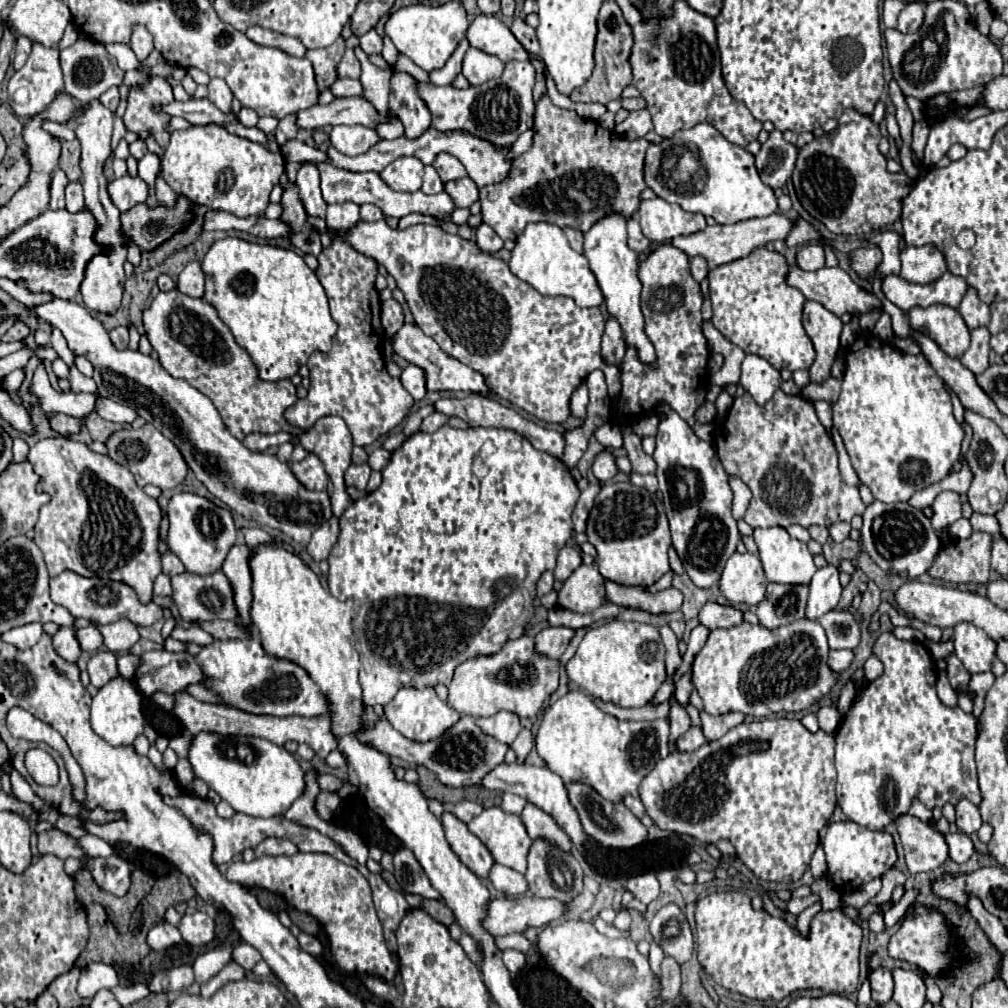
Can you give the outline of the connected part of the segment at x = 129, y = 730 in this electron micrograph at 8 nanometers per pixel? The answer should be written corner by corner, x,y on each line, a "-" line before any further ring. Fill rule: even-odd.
117,676
111,682
107,682
103,688
99,688
91,704
91,726
111,746
133,744
133,740
143,732
145,726
145,716
141,712
141,694
137,686
131,680

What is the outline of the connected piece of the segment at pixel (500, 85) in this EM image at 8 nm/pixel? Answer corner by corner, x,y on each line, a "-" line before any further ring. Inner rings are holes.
529,60
507,62
499,78
489,80
481,86
469,86
467,90
457,90
453,86
419,84
419,96
431,110
435,130
467,130
483,140
491,140
495,146
511,146
519,134
533,126
535,102
533,102
535,68

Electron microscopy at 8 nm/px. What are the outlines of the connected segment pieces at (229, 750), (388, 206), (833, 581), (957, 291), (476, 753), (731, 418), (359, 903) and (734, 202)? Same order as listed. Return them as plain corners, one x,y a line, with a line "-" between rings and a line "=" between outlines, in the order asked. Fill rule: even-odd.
201,732
195,736
187,758
197,778
201,778
237,812
249,816
279,816
305,792
305,772
299,762
283,746
263,738
=
317,164
317,168
321,172
321,192
323,192
323,200
327,204
337,204
337,202
347,202
347,200
355,202
355,204
371,202
371,204
379,206
385,216
395,216
395,218
401,218
409,212
423,212
423,214
431,214
431,216
441,218
441,216
451,214
455,210
455,204
447,196
447,192
441,192
435,196
427,196
421,190
417,190
417,192
395,192
383,182
383,178
377,172
365,172
365,174
349,172
349,170
335,168
333,164
=
833,564
817,570
811,584
809,584
809,602
805,618
819,620
825,612
833,610
841,598
841,584
839,584
839,570
=
945,272
939,280
931,284
911,284
903,280
899,274
889,274
883,278
881,284
883,294
889,302
893,302
897,308
901,308
905,314
909,314
915,306
931,306
931,304
947,304
957,308
965,290
965,280
961,276
953,276
951,272
=
461,716
461,720
449,728
443,736
431,740
431,742
413,742
407,740
403,734
399,734
389,720
377,720
373,724
363,722
361,728
355,732
357,740
361,744
367,744
379,752
383,752
385,756
395,756
403,762
415,764
415,766
425,766
429,768
433,774
437,774
437,778
445,784
445,786
453,786
453,788
463,788
463,786
473,786
479,784
479,780
497,764
503,762
503,756
507,752
507,744
499,744
499,740
491,738
491,736
483,736
483,732
475,726
475,720
471,716
=
777,390
769,402
763,406
757,404
749,392
735,398
733,406
723,423
723,436
717,438
715,448
719,460
723,462
727,474
739,476
753,492
747,514
743,516
753,528
769,528
769,526
825,526
831,528
837,522
851,522
855,514
865,512
865,504
861,502
859,490
855,486
845,484
837,464
837,448
819,422
813,404
803,396
789,396
783,390
=
297,852
293,856
263,856
255,858
253,862
231,862
225,876
227,880
239,882
245,888
259,886
277,892
297,910
317,918
329,936
331,954
341,970
379,976
387,982
395,980
397,964
385,946
369,884
357,872
357,868
347,866
327,854
=
697,124
691,130
679,132
671,140
663,140
661,144
651,144
647,150
647,158
645,158
645,180
647,180
647,186
651,190
655,190
655,194
659,198
677,202
681,208
685,208
689,212
699,212
703,216
711,216
711,218
715,218
717,224
735,224
735,222
749,220
749,218
765,218
779,210
773,190
767,188
757,174
753,154
737,144
727,142
711,124
-
673,146
681,146
683,150
693,152
697,156
697,160
701,162
701,166
707,170
707,182
703,186
703,190
695,196
683,196
665,184
663,154
669,152

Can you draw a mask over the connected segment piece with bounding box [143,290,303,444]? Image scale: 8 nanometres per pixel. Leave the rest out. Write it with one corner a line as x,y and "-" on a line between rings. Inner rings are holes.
179,290
171,292
159,292
159,296
153,300
153,304
143,312
143,324
147,338
153,346
153,350
159,354
161,366
173,376
173,378
183,378
187,380
193,388
203,392
219,410
227,430
237,438
243,440
251,432
261,432
261,434
277,434
277,432
289,432
293,438
291,442
297,444
297,438
303,434
301,428
291,426
285,420
285,410
297,404
297,390
291,380
281,380
281,382
265,382
259,378
259,370
251,356
247,354
245,348
241,348
227,324
219,318
217,310
213,304
205,302
203,298
191,298

